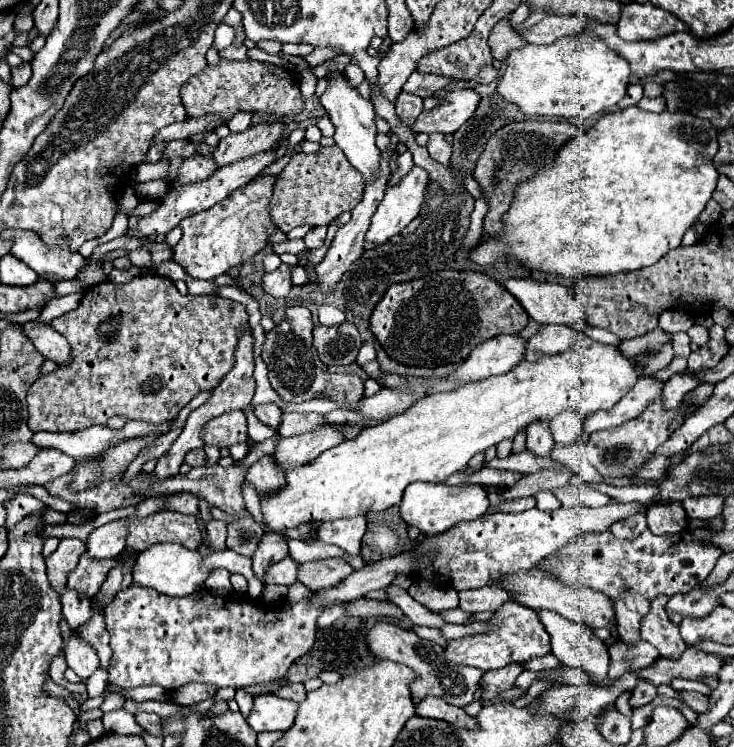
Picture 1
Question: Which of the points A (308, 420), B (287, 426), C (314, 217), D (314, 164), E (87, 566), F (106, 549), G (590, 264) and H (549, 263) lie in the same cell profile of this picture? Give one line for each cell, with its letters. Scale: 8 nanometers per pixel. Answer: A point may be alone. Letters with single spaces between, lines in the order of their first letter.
A B
C D
E
F
G H

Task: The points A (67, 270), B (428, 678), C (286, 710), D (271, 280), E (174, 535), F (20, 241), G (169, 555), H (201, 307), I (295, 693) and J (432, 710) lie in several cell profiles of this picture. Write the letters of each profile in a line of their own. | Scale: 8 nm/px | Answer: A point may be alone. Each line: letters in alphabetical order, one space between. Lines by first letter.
A F
B
C
D
E
G
H
I
J

